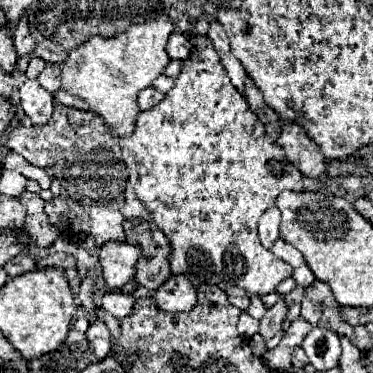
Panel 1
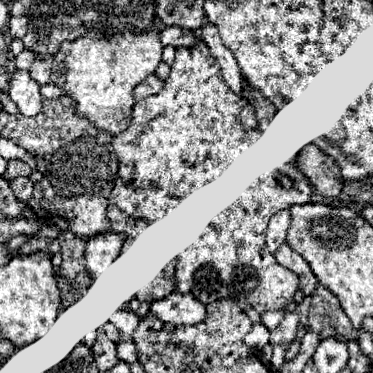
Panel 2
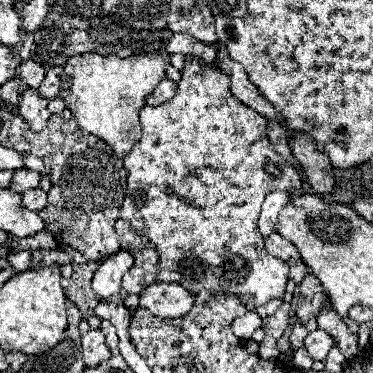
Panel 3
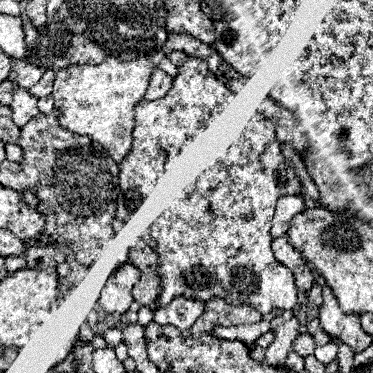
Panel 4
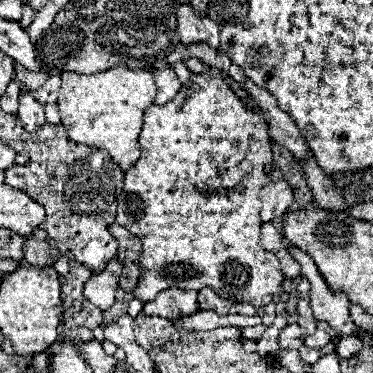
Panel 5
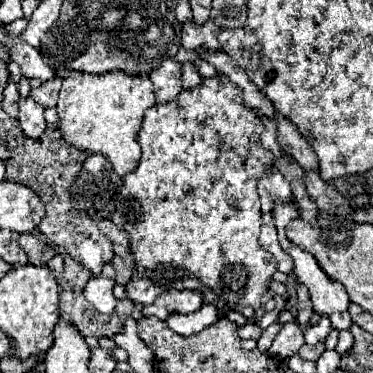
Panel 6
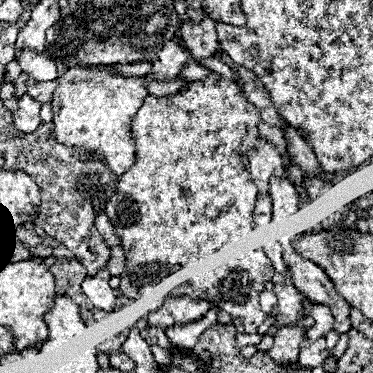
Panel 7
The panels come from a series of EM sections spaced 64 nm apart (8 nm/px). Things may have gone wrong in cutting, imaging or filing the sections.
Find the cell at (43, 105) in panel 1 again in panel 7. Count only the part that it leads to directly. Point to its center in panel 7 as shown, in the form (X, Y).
(28, 118)

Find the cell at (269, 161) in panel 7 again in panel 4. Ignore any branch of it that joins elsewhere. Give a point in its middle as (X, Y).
(287, 207)

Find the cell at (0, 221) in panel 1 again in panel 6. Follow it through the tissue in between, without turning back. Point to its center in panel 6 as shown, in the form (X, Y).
(2, 205)

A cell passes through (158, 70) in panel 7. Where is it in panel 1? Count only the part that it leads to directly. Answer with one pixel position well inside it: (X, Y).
(149, 98)

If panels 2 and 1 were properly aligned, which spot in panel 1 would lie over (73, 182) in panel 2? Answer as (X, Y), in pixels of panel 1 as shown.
(85, 196)

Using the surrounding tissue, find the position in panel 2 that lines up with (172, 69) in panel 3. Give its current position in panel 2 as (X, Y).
(165, 61)

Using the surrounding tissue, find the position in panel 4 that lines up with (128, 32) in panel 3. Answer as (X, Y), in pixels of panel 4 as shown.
(121, 29)

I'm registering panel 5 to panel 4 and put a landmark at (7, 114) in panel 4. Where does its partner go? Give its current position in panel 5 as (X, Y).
(17, 120)

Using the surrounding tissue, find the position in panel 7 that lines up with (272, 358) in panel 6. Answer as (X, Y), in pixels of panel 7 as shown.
(274, 363)

